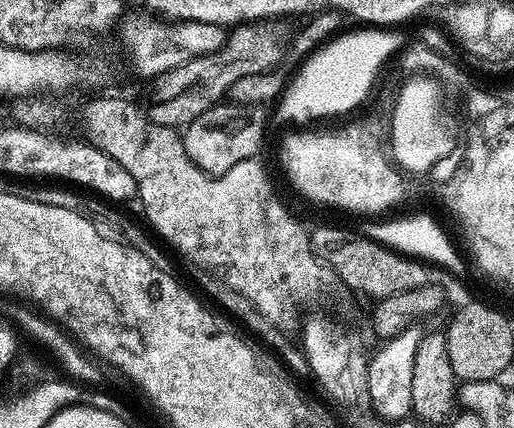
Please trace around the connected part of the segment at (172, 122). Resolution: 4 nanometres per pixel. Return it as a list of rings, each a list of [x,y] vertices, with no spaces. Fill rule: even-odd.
[[[273,18],[261,20],[257,24],[249,22],[233,27],[230,32],[230,39],[224,45],[223,51],[187,60],[182,66],[165,72],[163,76],[159,77],[157,84],[160,85],[157,86],[156,93],[152,96],[152,105],[147,105],[148,117],[167,128],[183,129],[196,121],[202,114],[206,114],[206,110],[210,110],[216,104],[221,103],[231,93],[234,82],[238,82],[238,78],[246,78],[246,74],[262,74],[279,69],[284,56],[286,60],[289,55],[290,45],[294,39],[294,28],[292,30],[288,24],[291,23],[287,19]]]

